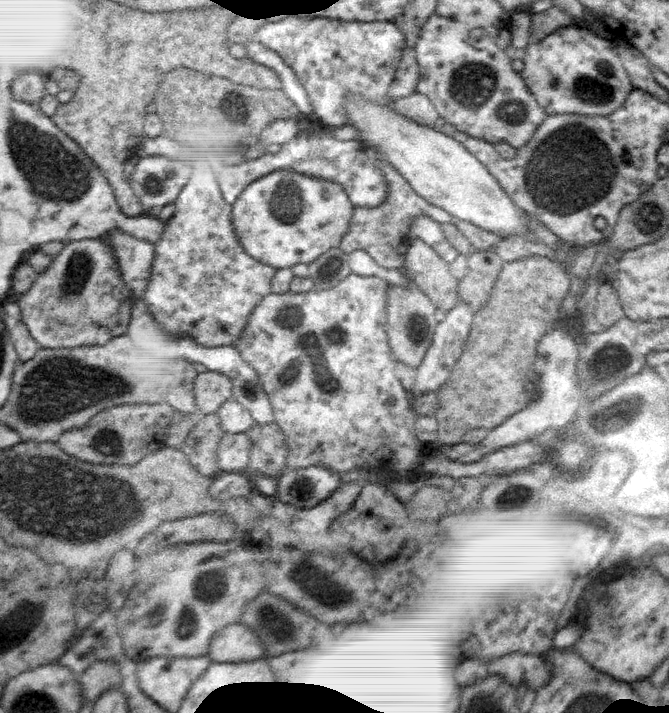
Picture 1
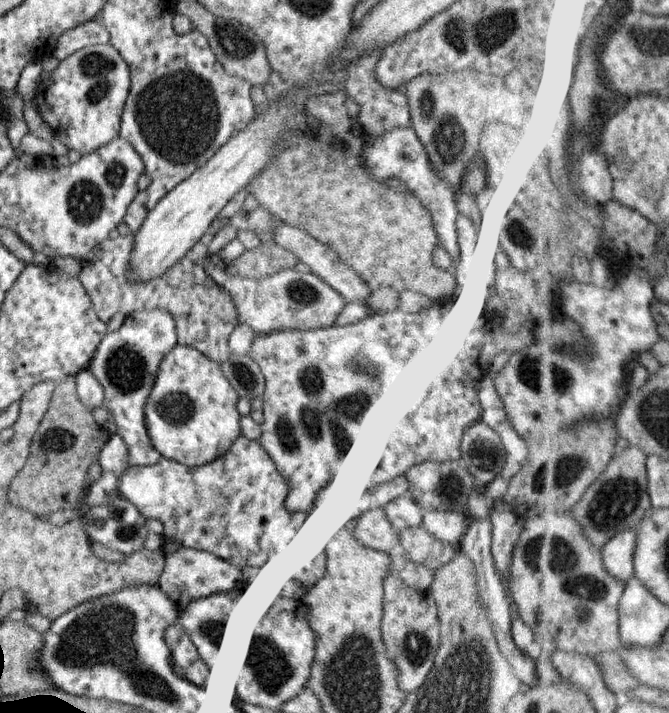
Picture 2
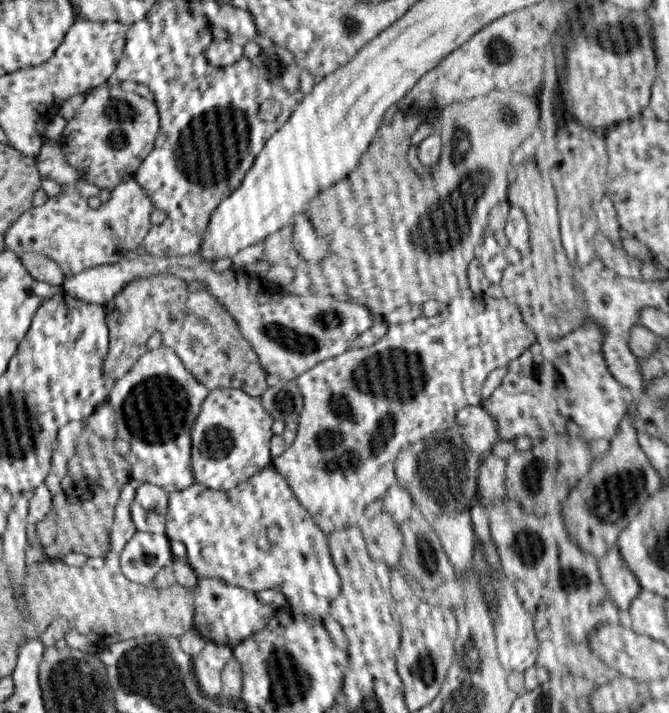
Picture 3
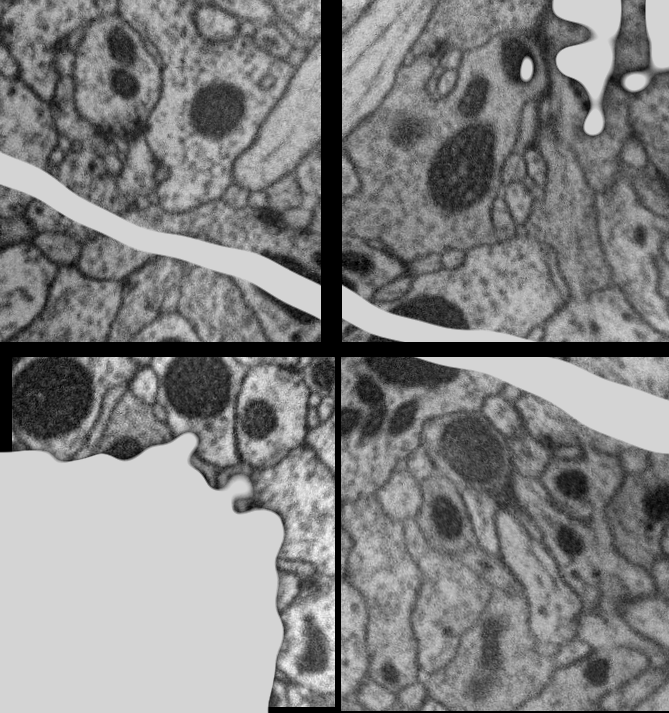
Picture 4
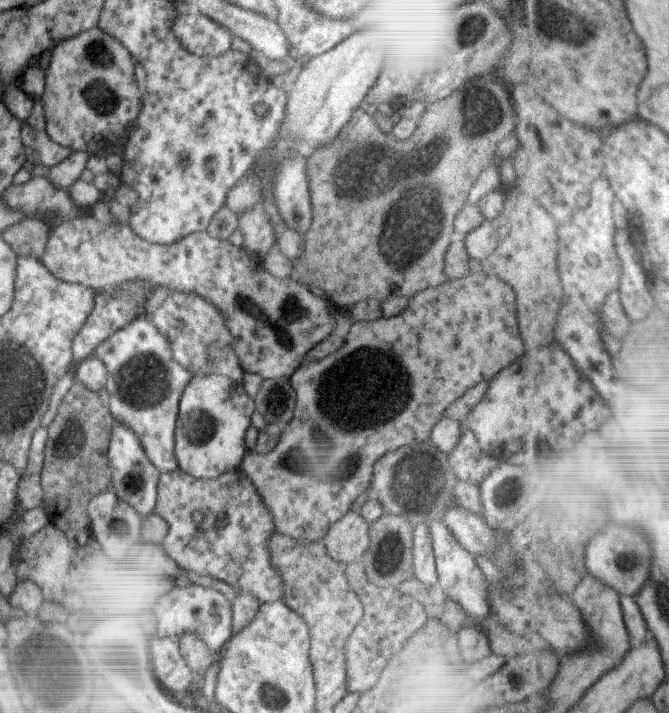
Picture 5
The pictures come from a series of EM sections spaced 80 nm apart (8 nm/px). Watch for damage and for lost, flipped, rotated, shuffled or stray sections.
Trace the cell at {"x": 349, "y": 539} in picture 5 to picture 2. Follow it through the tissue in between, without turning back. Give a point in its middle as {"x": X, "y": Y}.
{"x": 375, "y": 531}

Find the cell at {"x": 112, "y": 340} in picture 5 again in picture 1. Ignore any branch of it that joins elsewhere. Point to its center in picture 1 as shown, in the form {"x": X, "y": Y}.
{"x": 351, "y": 162}

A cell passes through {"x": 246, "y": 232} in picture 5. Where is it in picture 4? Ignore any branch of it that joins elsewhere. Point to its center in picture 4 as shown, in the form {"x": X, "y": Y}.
{"x": 283, "y": 193}

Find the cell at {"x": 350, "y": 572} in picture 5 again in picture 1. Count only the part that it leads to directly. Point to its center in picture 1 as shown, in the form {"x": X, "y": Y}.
{"x": 122, "y": 434}

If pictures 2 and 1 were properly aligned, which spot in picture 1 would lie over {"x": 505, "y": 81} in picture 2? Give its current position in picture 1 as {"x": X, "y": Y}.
{"x": 663, "y": 471}

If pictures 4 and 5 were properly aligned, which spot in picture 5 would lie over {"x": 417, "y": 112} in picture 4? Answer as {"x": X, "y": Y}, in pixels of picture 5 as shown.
{"x": 372, "y": 159}

